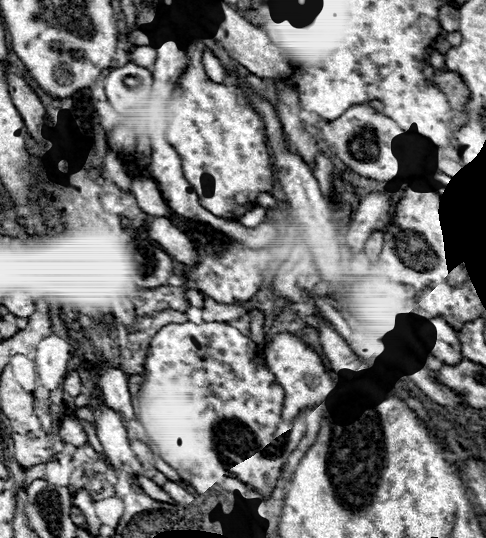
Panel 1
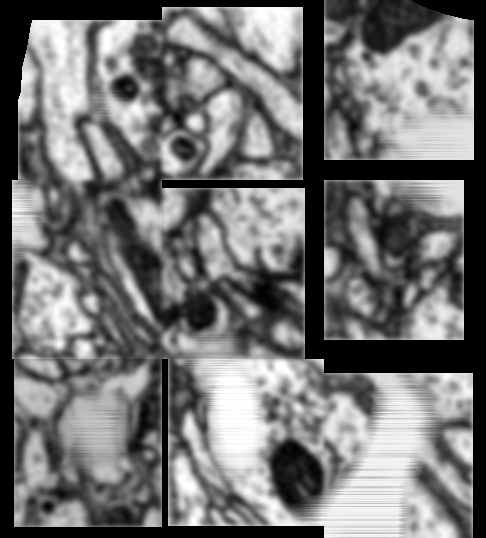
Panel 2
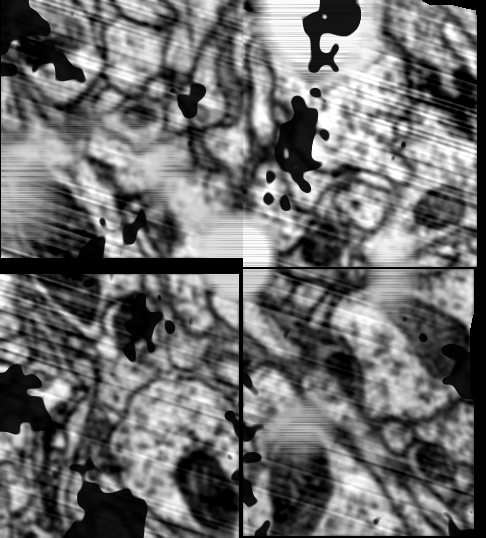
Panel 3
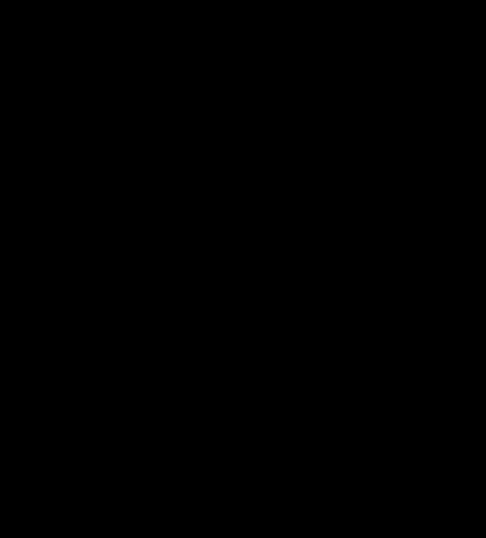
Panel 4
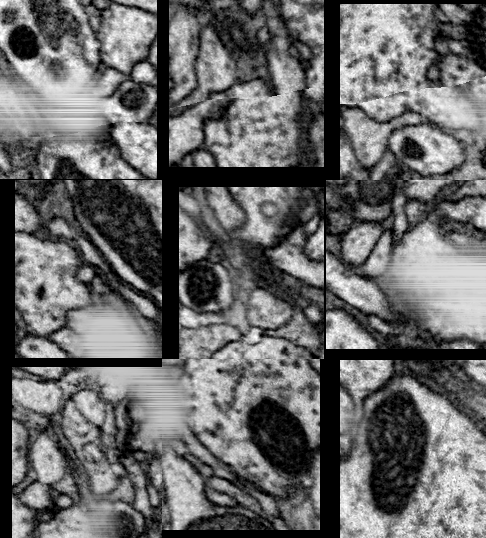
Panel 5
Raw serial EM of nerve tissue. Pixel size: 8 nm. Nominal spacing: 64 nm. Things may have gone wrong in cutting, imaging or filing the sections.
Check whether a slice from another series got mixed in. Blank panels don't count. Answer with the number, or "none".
none

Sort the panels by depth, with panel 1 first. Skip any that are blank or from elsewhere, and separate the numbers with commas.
1, 2, 5, 3

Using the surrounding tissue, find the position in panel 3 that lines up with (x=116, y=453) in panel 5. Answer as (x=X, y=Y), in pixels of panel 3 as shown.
(x=30, y=476)

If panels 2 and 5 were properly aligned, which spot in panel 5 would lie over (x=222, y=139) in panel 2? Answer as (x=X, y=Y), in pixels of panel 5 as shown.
(x=178, y=73)

